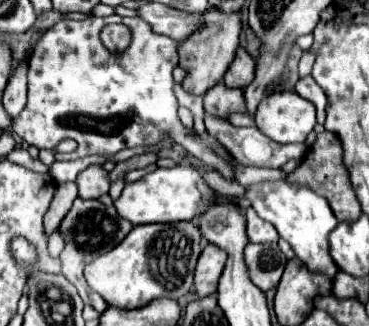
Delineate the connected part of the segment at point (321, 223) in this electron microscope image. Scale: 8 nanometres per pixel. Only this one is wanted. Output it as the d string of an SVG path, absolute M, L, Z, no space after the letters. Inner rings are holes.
M286 179L252 185L252 187L248 187L246 197L252 201L254 211L262 219L270 221L276 227L278 235L290 243L296 257L300 257L300 261L308 267L310 273L320 273L330 279L336 277L338 267L336 267L334 259L330 257L328 235L338 225L338 221L324 197L316 195L308 187L292 187Z

